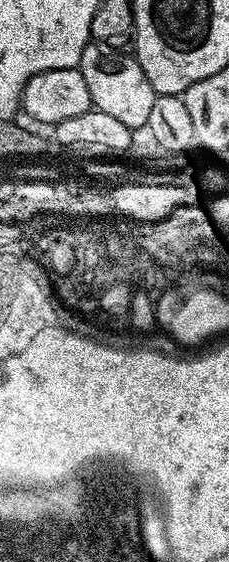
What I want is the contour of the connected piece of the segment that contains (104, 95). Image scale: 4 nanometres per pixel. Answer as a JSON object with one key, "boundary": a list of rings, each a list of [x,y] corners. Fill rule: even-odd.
{"boundary":[[[88,42],[79,59],[78,70],[85,78],[85,86],[89,86],[92,105],[98,111],[117,118],[132,130],[146,129],[157,93],[130,51]]]}

